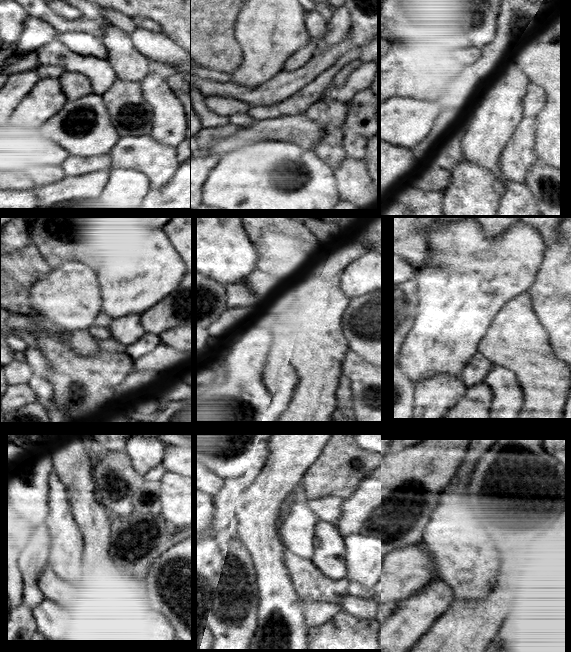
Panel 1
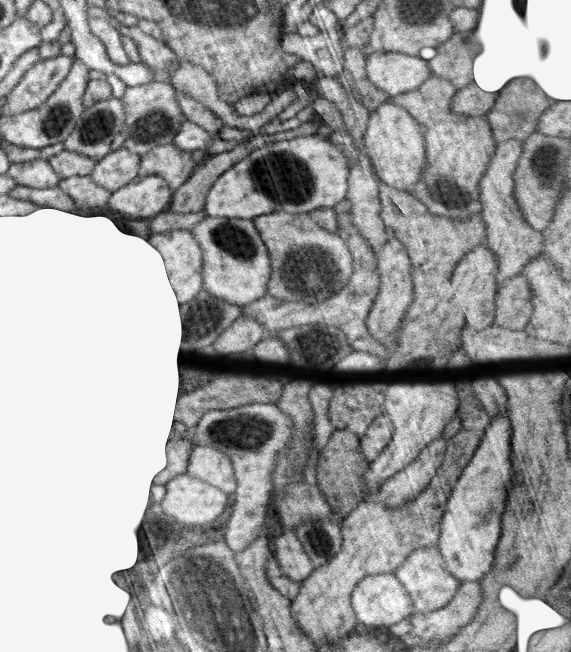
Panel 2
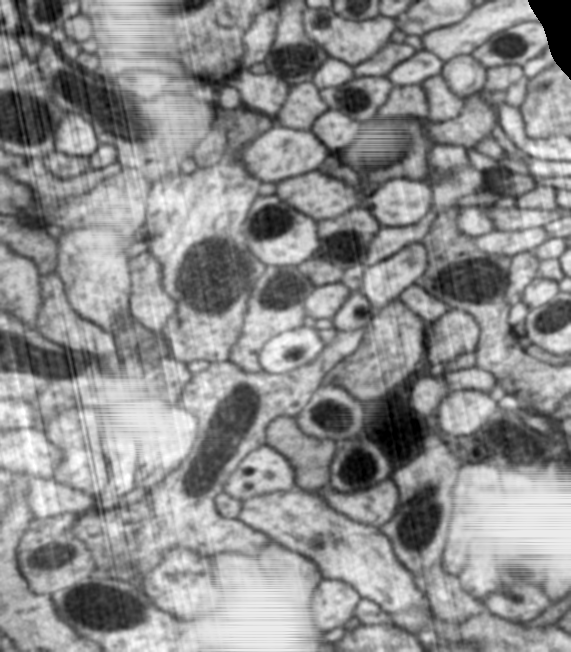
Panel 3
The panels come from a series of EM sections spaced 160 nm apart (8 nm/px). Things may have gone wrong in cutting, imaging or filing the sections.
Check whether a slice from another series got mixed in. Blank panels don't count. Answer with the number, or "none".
none

